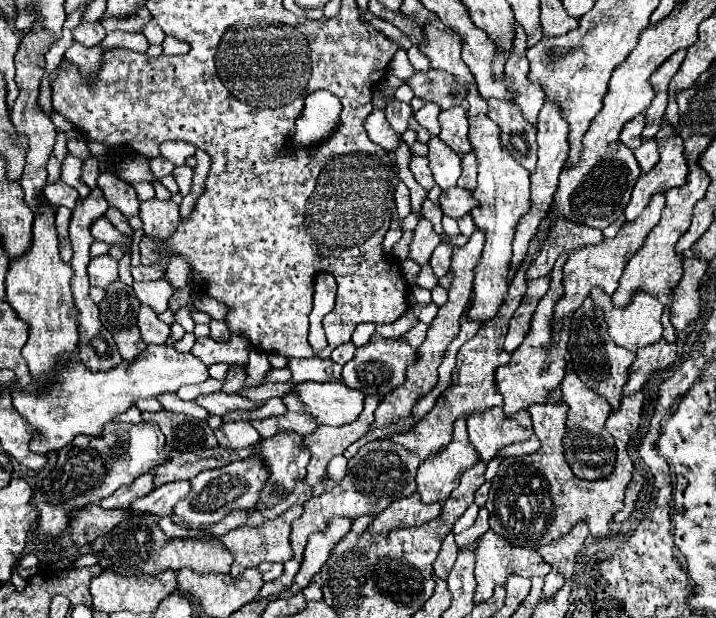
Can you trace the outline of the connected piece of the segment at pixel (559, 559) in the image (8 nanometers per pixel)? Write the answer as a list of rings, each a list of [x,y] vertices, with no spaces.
[[[580,519],[564,537],[560,537],[558,541],[540,547],[540,553],[544,557],[544,561],[552,567],[552,571],[544,577],[544,595],[552,595],[556,591],[560,591],[560,587],[564,585],[566,579],[572,577],[574,573],[574,559],[584,543],[584,539],[588,537],[588,527],[586,523]]]

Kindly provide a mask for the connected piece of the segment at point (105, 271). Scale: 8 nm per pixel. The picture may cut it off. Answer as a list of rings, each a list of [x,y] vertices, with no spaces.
[[[110,255],[94,257],[88,265],[88,275],[90,275],[90,285],[106,289],[110,283],[118,281],[118,261],[112,259]]]

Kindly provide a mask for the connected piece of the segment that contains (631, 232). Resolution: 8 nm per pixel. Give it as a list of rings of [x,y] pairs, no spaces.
[[[654,193],[654,195],[650,197],[648,207],[646,207],[634,221],[626,221],[626,223],[620,227],[620,231],[616,233],[614,239],[602,239],[598,245],[580,247],[580,249],[576,249],[576,251],[570,253],[570,257],[568,257],[568,261],[566,261],[566,265],[564,265],[564,279],[562,279],[566,293],[564,293],[564,297],[556,303],[556,309],[554,309],[554,329],[556,329],[556,335],[558,335],[560,327],[562,327],[562,319],[564,319],[568,313],[576,311],[576,309],[584,303],[584,299],[588,297],[588,293],[590,293],[590,289],[592,289],[594,285],[600,285],[608,295],[612,295],[612,293],[616,291],[618,279],[620,279],[620,275],[622,275],[626,263],[628,263],[630,257],[642,247],[646,235],[648,235],[648,233],[652,231],[652,227],[658,223],[664,205],[666,205],[666,195],[664,195],[664,193]]]

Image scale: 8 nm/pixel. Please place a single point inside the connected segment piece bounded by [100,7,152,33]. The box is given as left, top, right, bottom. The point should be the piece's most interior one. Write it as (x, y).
(135, 24)

